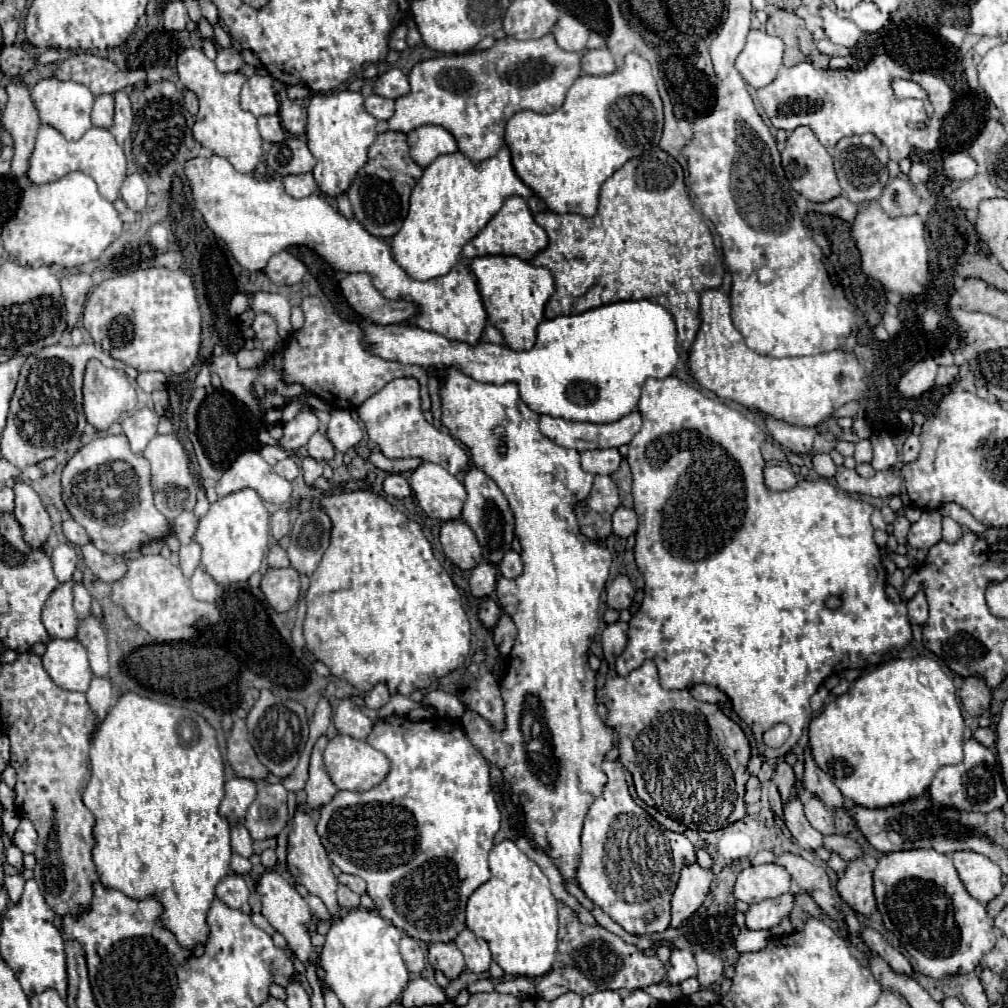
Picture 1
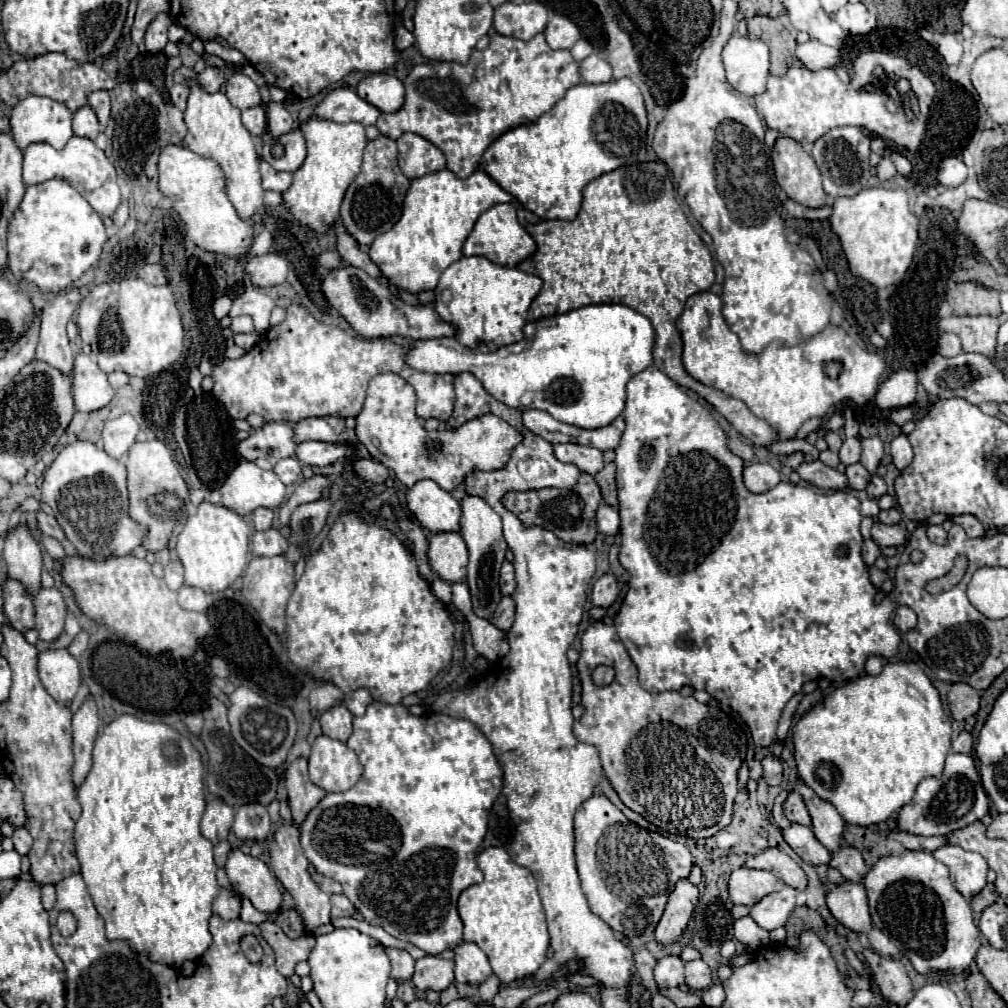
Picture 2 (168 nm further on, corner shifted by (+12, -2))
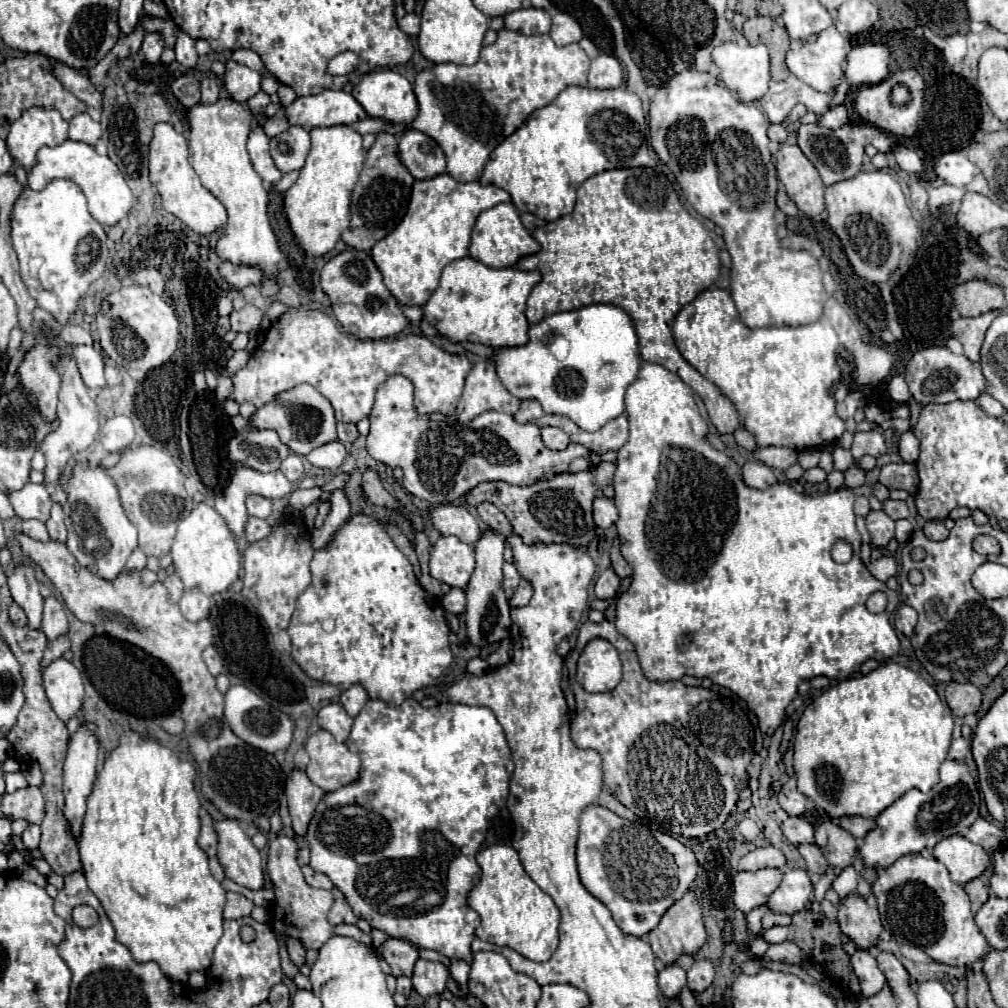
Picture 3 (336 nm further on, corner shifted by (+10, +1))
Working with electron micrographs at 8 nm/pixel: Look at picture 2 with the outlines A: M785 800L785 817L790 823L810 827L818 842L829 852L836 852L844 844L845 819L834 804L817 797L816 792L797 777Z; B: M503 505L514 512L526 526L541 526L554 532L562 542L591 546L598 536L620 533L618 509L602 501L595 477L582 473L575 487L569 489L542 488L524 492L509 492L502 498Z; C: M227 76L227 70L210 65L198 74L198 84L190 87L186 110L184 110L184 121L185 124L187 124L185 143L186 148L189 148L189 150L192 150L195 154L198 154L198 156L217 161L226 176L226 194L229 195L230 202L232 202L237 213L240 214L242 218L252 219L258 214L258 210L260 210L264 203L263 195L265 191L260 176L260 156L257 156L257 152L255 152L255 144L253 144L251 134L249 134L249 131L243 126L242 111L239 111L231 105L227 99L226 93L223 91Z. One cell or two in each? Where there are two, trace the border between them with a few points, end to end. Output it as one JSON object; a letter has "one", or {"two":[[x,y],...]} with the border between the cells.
{"A":{"two":[[794,786],[808,809],[811,826]]},"B":{"two":[[602,501],[595,512],[596,530],[599,535]]},"C":{"two":[[198,82],[206,91],[222,90]]}}

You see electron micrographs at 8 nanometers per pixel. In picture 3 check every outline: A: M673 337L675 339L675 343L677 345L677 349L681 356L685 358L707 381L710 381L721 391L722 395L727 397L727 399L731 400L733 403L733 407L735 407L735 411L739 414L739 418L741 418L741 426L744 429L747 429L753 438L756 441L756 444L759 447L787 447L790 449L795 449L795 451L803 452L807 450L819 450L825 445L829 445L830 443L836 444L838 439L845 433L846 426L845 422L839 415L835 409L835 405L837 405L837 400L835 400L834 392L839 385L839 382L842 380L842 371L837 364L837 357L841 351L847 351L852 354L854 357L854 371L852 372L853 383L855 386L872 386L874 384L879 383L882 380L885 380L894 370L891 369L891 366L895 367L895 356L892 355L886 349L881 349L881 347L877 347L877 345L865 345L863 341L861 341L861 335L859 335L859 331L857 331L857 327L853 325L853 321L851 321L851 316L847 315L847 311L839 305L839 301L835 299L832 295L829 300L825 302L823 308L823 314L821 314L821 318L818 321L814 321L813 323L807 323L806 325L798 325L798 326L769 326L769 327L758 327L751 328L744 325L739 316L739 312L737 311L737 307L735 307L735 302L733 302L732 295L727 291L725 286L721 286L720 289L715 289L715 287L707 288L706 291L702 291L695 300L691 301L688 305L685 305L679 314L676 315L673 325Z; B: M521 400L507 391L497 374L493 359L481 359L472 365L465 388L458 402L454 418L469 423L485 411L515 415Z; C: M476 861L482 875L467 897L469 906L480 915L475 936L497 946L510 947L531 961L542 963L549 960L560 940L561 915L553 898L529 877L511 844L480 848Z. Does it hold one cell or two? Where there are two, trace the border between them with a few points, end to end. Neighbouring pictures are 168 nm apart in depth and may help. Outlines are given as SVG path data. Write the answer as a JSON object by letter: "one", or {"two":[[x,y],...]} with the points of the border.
{"A":"one","B":"one","C":"one"}

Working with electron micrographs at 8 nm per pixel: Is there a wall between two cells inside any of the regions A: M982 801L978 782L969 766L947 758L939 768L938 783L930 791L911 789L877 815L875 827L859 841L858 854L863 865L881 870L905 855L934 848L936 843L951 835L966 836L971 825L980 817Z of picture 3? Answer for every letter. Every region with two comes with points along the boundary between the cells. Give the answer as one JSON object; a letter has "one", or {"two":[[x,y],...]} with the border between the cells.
{"A":"one"}

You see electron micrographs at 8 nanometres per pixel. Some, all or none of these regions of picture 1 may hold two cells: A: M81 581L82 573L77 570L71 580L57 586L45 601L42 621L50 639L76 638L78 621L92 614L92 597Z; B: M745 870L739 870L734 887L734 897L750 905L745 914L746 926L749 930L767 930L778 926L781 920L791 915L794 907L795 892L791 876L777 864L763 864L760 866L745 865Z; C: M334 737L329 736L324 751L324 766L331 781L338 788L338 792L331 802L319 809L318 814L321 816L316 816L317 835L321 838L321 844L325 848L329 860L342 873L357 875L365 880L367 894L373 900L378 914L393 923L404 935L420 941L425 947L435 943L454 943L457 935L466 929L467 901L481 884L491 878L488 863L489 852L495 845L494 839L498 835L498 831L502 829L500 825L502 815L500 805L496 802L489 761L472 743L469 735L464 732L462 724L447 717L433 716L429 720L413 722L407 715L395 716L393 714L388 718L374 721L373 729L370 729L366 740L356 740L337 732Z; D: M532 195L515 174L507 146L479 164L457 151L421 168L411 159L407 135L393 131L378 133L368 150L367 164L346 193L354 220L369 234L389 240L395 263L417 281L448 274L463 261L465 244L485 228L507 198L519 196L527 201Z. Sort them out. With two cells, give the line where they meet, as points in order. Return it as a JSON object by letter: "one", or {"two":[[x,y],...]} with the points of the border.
{"A":{"two":[[80,582],[72,589],[73,608],[78,620]]},"B":{"two":[[791,890],[775,897],[756,901],[750,905]]},"C":{"two":[[365,740],[384,755],[389,764],[388,772],[368,789],[362,791],[338,791]]},"D":{"two":[[424,168],[409,196],[408,212],[398,230],[389,240]]}}

